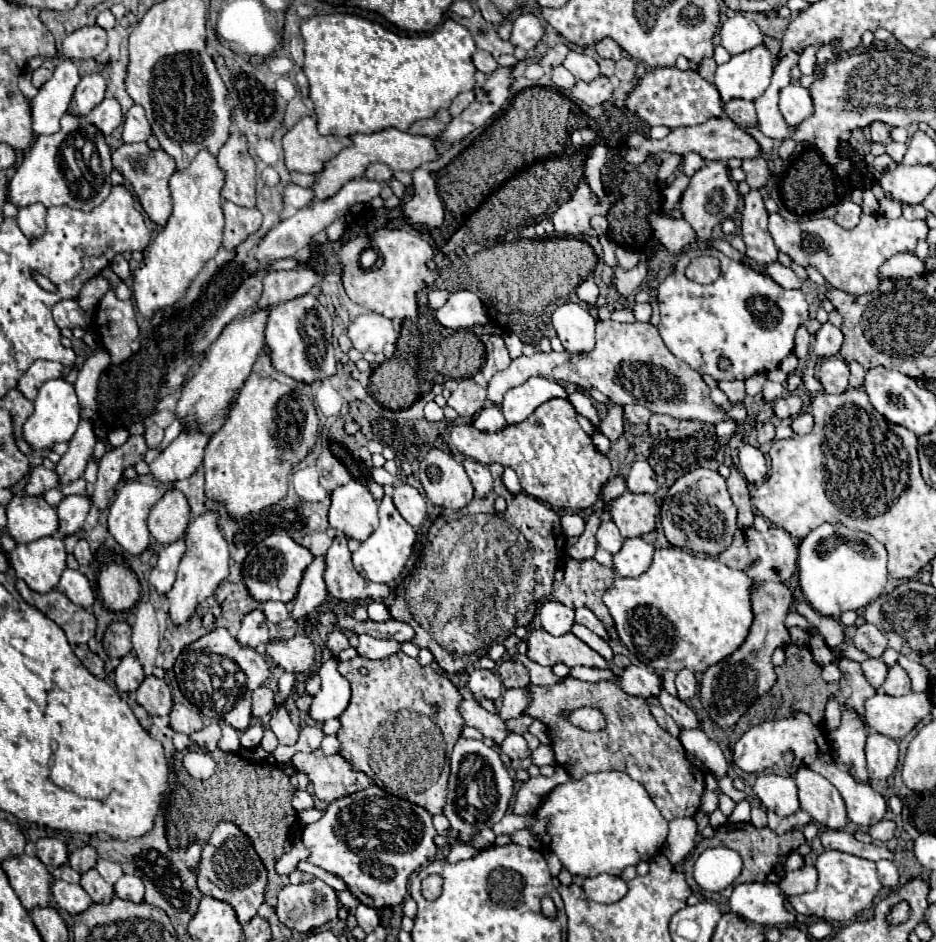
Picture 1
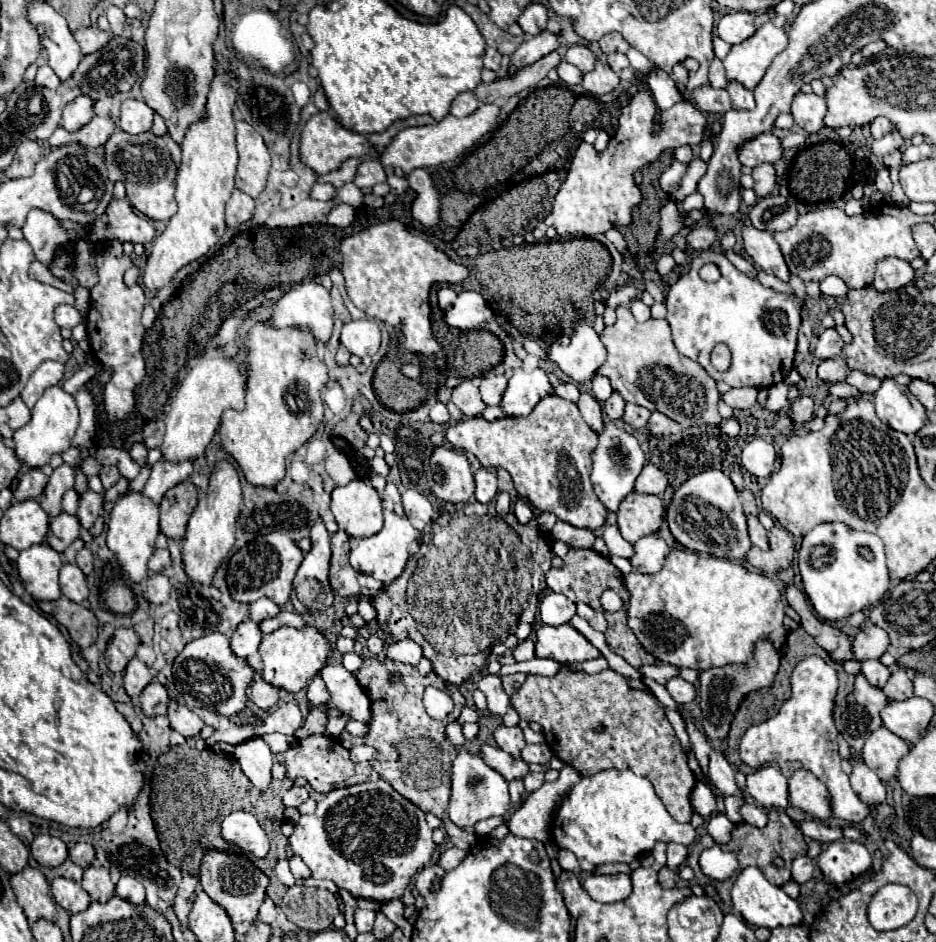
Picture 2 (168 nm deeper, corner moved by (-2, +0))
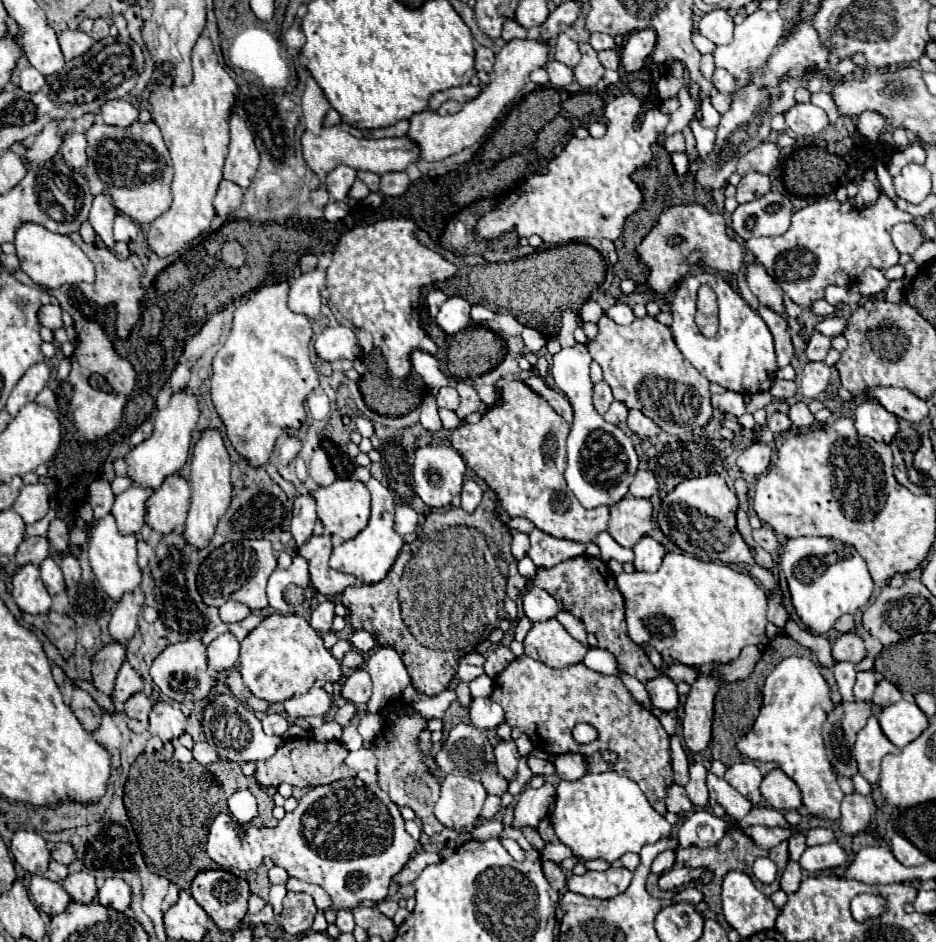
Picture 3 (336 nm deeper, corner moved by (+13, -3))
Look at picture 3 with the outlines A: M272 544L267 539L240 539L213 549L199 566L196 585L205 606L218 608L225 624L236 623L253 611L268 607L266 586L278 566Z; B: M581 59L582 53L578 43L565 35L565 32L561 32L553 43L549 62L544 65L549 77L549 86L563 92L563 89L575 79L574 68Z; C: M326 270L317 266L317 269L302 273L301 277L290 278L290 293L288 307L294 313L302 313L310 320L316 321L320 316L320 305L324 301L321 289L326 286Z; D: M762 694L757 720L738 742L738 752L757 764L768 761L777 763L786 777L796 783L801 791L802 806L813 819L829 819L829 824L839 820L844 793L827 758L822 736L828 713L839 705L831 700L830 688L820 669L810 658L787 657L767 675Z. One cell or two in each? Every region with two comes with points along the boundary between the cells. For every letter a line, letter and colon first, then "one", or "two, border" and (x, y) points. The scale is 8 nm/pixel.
A: two, border (218, 608), (227, 600), (236, 600), (242, 602), (252, 611)
B: two, border (551, 58), (562, 62), (573, 68)
C: one
D: one

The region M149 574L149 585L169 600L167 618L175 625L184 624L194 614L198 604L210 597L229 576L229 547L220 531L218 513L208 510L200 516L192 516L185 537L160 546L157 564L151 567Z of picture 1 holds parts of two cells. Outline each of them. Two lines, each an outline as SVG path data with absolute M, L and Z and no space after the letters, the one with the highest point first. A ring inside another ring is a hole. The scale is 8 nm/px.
M208 510L200 516L192 516L185 532L186 550L179 563L176 581L166 593L169 600L167 618L175 625L184 624L194 614L198 604L210 597L217 586L229 576L229 547L219 527L219 515Z
M185 537L172 544L160 546L157 553L157 564L151 567L148 582L163 597L174 586L179 563L185 550Z

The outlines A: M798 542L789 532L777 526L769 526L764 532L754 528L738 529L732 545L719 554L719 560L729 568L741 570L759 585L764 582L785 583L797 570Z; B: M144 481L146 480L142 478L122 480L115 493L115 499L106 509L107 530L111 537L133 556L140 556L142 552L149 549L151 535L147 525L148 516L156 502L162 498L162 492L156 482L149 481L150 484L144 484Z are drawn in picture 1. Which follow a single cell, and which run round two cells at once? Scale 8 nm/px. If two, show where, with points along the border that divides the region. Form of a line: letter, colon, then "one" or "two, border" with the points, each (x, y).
A: one
B: one

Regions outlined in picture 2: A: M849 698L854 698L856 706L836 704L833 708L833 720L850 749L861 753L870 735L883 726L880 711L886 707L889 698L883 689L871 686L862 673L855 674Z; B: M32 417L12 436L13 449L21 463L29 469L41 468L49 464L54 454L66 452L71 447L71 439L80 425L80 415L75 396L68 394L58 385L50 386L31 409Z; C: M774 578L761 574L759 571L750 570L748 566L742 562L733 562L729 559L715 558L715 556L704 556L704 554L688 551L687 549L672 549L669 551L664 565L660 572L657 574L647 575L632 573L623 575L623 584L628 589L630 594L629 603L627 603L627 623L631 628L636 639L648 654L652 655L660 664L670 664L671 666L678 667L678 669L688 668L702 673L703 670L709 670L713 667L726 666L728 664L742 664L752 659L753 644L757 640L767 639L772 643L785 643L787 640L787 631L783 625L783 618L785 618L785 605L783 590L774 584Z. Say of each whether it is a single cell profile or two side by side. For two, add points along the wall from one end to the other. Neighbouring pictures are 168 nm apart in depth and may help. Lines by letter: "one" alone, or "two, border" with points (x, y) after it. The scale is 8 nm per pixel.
A: one
B: one
C: one

